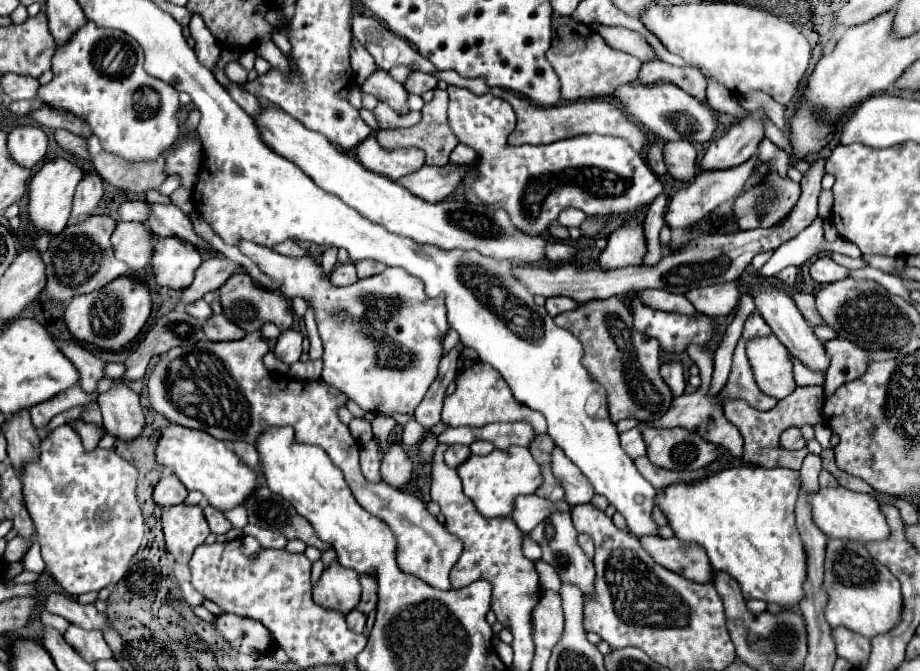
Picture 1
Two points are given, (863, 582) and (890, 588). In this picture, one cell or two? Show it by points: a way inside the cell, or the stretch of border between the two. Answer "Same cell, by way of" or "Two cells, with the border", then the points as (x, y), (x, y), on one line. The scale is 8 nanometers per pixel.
Same cell, by way of (876, 586)

